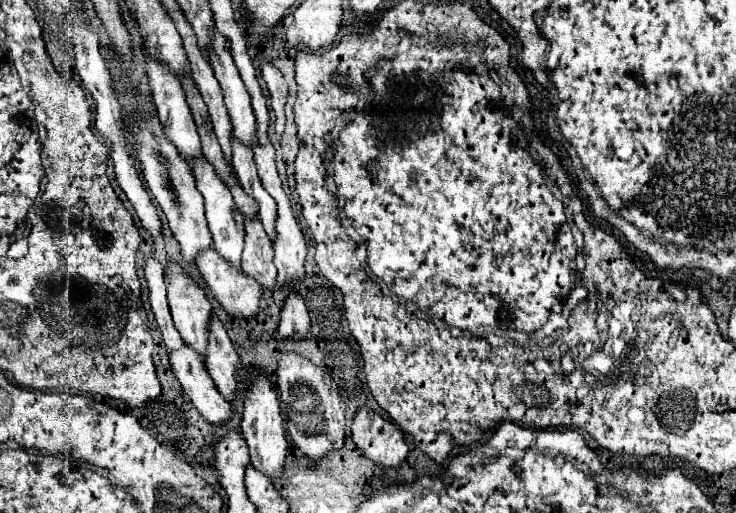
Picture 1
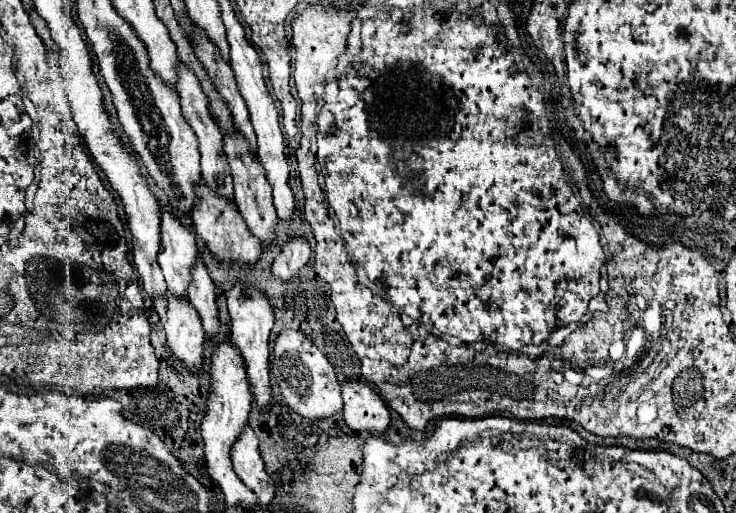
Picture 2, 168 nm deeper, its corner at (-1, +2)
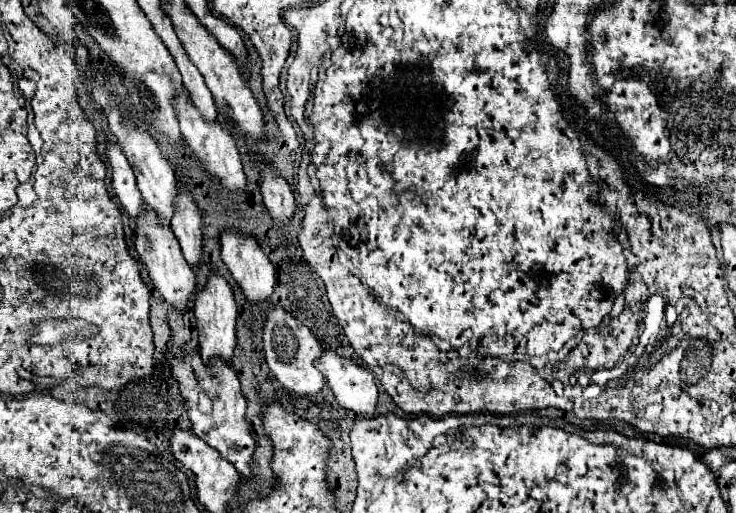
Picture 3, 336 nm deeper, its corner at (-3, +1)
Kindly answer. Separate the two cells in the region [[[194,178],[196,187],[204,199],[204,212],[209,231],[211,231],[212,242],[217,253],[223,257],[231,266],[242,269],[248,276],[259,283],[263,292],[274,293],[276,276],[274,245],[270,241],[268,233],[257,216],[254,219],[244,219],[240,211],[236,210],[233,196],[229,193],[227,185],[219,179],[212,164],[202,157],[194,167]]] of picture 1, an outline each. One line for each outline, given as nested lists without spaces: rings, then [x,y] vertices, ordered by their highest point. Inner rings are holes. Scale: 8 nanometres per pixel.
[[[204,157],[194,167],[194,178],[196,178],[197,190],[204,199],[204,212],[215,250],[228,264],[240,269],[240,260],[245,241],[245,219],[241,216],[240,211],[236,210],[236,203],[234,203],[233,196],[229,193],[227,185],[219,179],[212,164],[208,164]]]
[[[258,216],[246,219],[244,225],[245,241],[240,269],[257,281],[263,292],[274,293],[273,288],[278,275],[273,262],[274,245]]]

